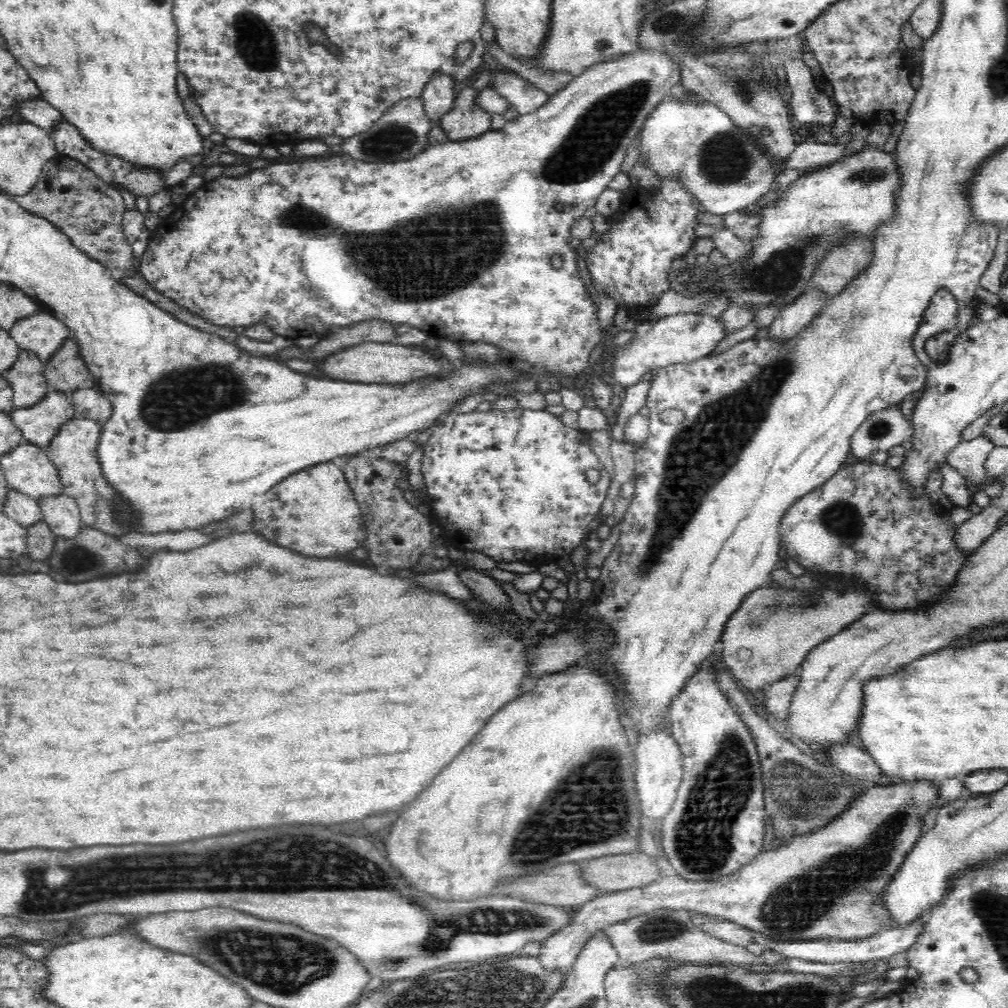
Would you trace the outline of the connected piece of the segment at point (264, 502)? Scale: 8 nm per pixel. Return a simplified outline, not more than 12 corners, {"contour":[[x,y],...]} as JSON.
{"contour":[[332,461],[248,498],[254,528],[304,556],[364,546]]}

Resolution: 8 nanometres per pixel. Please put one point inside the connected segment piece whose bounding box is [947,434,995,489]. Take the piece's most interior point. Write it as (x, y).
(968, 458)

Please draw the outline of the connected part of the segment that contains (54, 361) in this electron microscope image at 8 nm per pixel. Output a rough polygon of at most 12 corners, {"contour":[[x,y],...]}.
{"contour":[[69,338],[45,364],[50,391],[97,386]]}

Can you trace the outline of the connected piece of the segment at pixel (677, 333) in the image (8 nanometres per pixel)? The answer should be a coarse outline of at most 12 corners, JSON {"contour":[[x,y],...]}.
{"contour":[[672,314],[632,328],[612,373],[629,387],[646,372],[711,354],[730,329]]}

